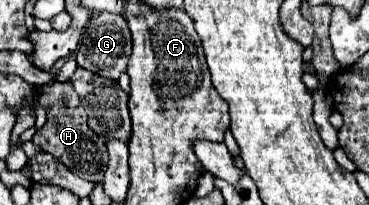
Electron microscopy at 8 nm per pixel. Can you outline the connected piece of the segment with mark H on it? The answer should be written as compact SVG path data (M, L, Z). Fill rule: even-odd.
M53 83L53 85L45 85L43 87L43 95L39 97L39 105L45 107L47 111L47 123L35 133L33 143L39 145L43 151L55 155L59 161L63 161L67 167L71 167L71 171L75 171L75 175L93 181L93 183L101 183L103 181L103 173L107 169L107 147L105 141L89 129L87 125L87 113L79 103L79 95L73 91L73 87L69 83Z

